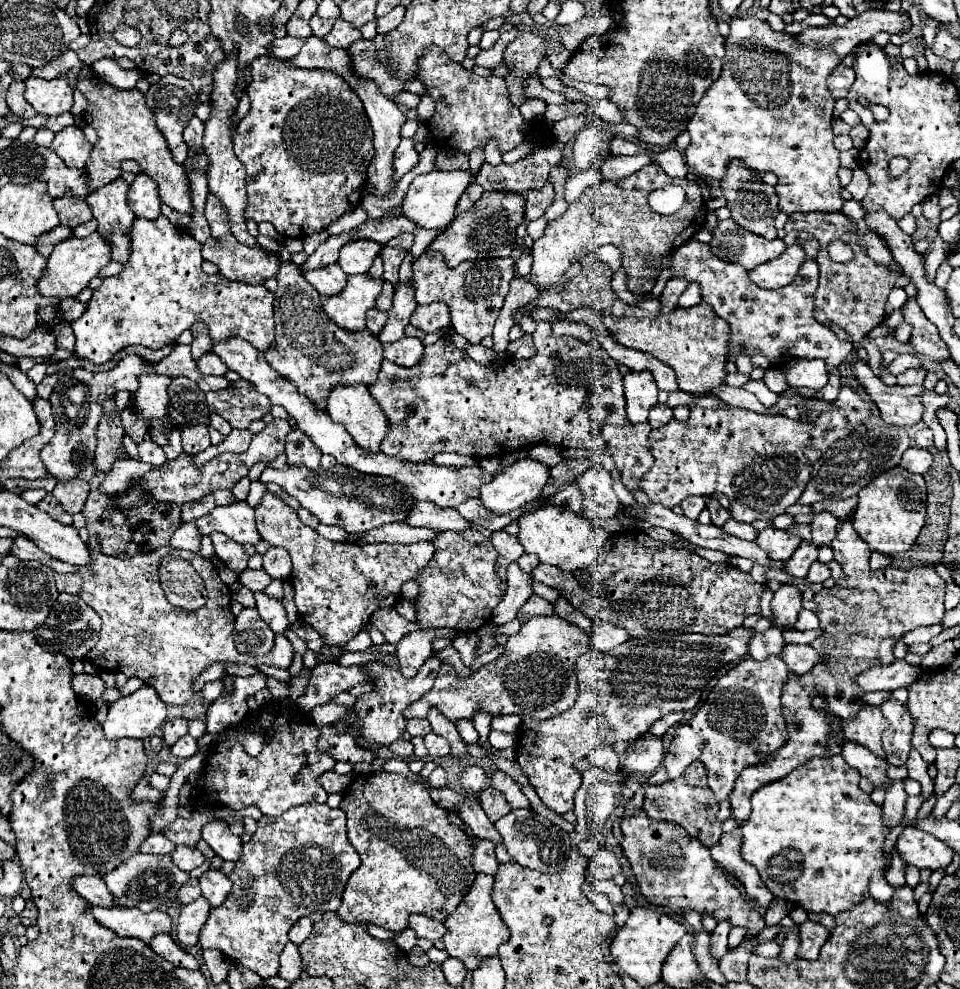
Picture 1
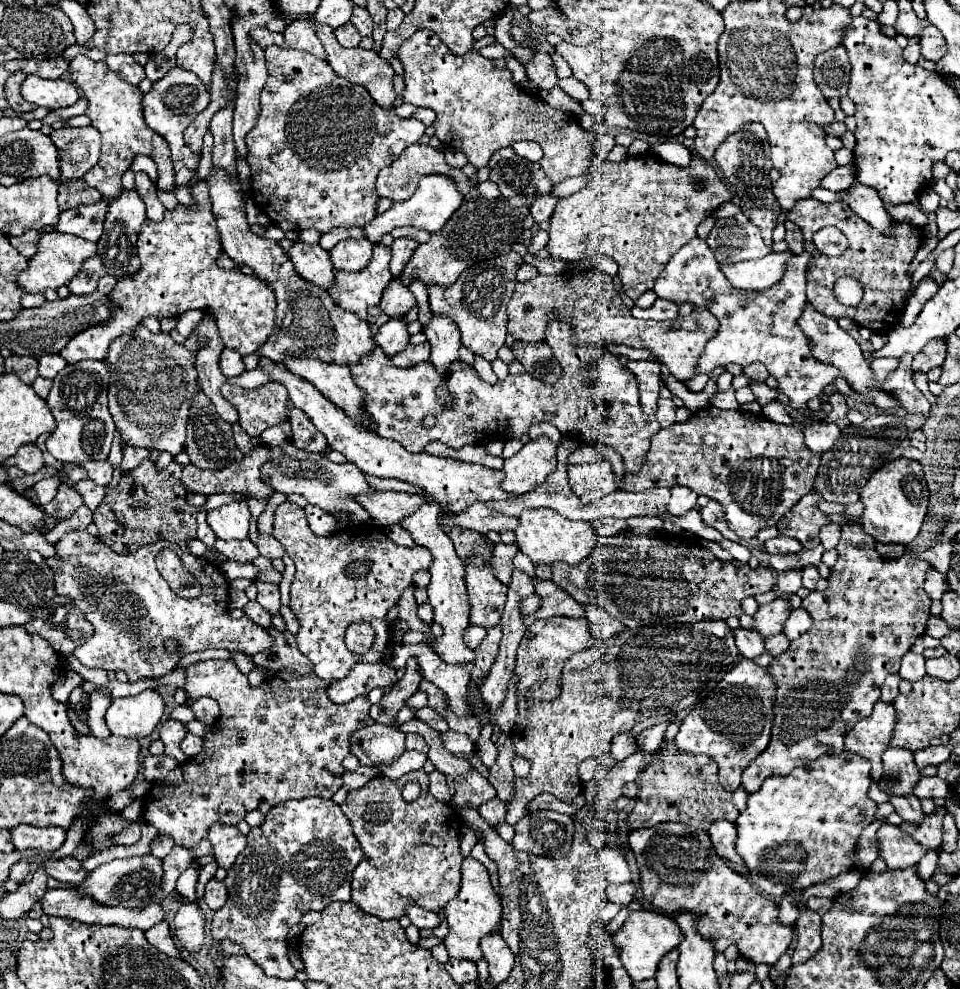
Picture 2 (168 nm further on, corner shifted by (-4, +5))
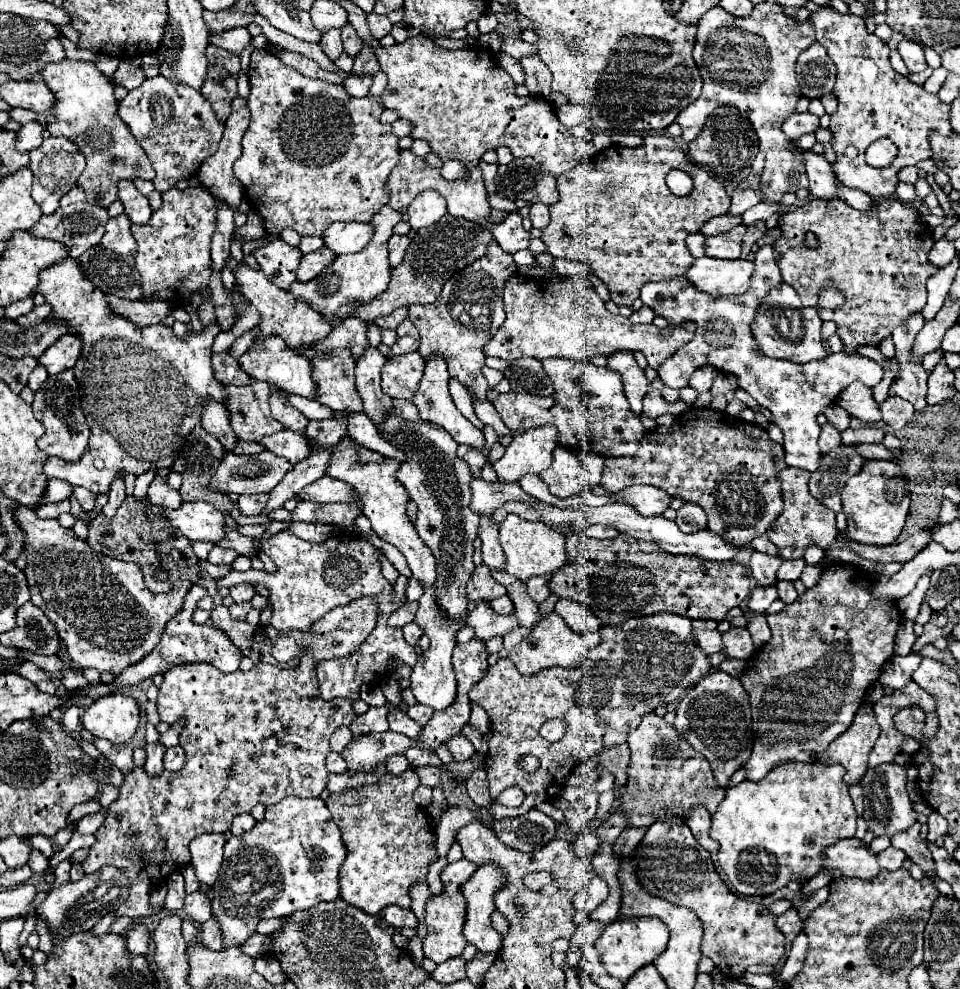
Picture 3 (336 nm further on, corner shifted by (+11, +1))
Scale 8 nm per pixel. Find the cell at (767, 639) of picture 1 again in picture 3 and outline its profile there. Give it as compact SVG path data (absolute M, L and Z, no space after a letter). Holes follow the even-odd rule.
M694 631L694 637L696 637L696 641L698 641L698 645L704 649L704 653L708 653L708 655L712 655L712 653L718 653L720 651L720 647L724 647L722 645L722 633L720 631Z

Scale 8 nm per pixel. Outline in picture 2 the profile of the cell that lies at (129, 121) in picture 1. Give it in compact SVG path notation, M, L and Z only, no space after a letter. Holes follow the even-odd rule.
M85 55L75 57L67 73L69 79L75 83L75 87L89 103L85 115L91 119L91 125L101 133L101 157L97 165L83 175L87 185L99 189L105 199L115 199L121 193L121 177L130 169L135 155L149 155L159 169L159 191L173 191L175 171L173 171L169 147L167 141L161 135L155 135L143 121L143 109L141 109L143 93L139 91L139 87L123 81L109 67L105 67L103 61L95 63Z

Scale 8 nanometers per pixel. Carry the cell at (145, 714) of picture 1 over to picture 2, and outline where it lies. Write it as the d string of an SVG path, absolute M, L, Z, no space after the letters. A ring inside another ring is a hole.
M145 689L139 695L113 699L105 713L105 723L113 735L147 737L163 715L163 699L157 691Z

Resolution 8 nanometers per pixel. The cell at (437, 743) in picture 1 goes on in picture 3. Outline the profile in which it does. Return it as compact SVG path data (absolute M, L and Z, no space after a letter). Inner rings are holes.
M456 735L456 737L448 739L448 741L444 741L444 745L446 745L446 749L450 751L450 755L452 755L452 759L454 759L456 763L470 759L472 753L476 751L476 749L472 747L472 743L470 743L464 735Z

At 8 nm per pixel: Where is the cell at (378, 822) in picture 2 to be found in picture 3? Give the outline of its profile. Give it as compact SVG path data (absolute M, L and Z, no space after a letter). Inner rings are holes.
M408 769L402 775L386 773L374 785L332 793L326 799L326 807L340 827L348 851L340 869L340 897L368 915L378 915L388 905L410 909L410 887L426 881L428 867L438 859L430 817L412 801L418 785L418 775L414 769Z

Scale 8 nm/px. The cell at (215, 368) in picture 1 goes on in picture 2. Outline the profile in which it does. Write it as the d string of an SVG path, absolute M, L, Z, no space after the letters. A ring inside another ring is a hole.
M225 349L221 353L219 365L221 365L221 369L223 369L223 373L227 377L237 377L237 375L241 375L245 371L245 365L241 361L241 355L237 351L233 351L233 349Z

